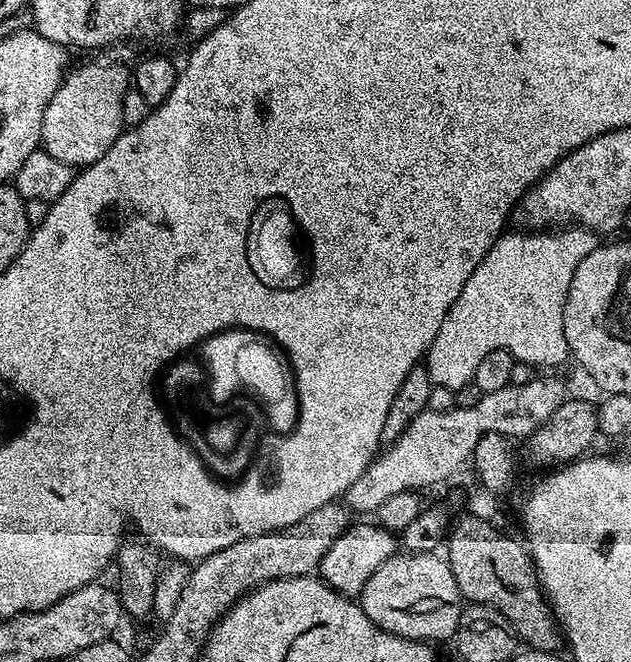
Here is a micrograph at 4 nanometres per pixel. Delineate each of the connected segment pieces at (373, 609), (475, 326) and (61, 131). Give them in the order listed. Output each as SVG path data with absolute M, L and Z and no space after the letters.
M435 551L409 552L392 555L365 584L358 595L358 603L364 613L382 629L403 640L433 642L432 640L451 641L456 635L458 620L453 616L408 616L415 604L427 600L437 600L440 604L461 603L460 587L454 578L452 568L443 555L435 556Z
M564 226L559 230L528 230L525 236L520 232L505 231L492 245L486 258L478 262L474 274L466 278L462 294L458 294L454 306L450 306L446 318L442 318L442 326L426 357L426 371L433 385L437 389L449 388L449 393L455 394L462 386L475 381L482 358L486 358L490 350L499 348L507 350L517 361L533 366L545 364L548 370L555 369L552 368L555 364L569 359L564 333L564 303L574 278L574 270L578 270L578 262L582 262L582 258L586 258L586 254L597 247L597 233L583 226Z
M86 64L65 77L43 115L41 145L54 158L85 168L102 158L123 131L121 108L130 88L130 74L114 64Z

